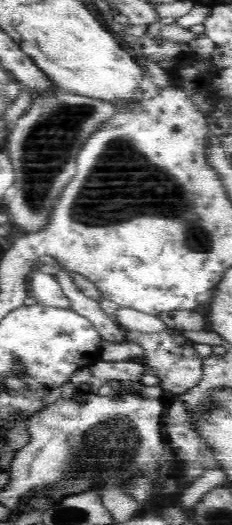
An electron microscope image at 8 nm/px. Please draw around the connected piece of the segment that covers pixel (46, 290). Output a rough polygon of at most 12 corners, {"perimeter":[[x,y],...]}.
{"perimeter":[[35,271],[29,280],[38,303],[71,308],[56,276]]}

